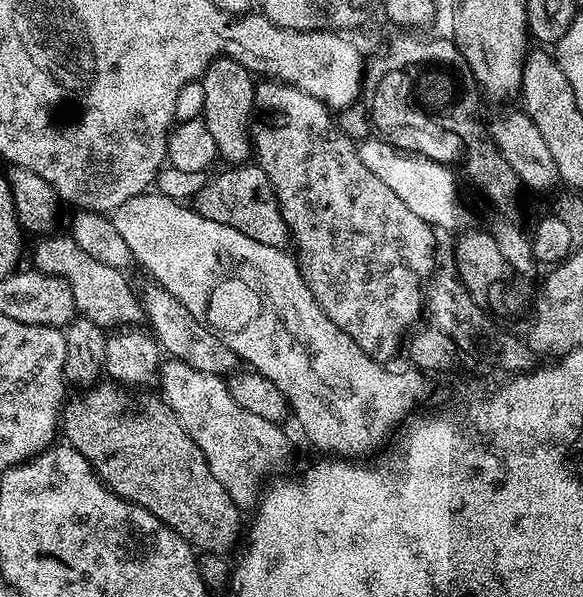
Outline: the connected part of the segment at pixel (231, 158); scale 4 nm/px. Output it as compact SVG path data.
M220 56L207 67L200 79L202 86L202 119L204 125L210 132L210 136L215 140L215 148L219 159L228 161L229 165L241 165L245 163L252 152L251 139L251 115L253 112L253 102L256 97L256 80L253 73L248 68L242 66L240 62L231 56Z

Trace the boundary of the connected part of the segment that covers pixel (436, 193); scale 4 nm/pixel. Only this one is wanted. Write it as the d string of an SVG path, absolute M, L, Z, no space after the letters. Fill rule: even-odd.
M371 137L357 145L362 164L394 191L418 218L438 230L464 230L471 225L470 216L458 196L453 171L447 165L423 156L402 153L379 137Z

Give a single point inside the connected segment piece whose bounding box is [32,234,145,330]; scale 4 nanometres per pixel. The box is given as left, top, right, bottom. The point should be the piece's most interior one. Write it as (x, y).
(103, 295)

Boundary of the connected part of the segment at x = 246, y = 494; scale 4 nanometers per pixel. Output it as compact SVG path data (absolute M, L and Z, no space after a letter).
M165 359L158 373L159 384L170 410L174 410L186 434L190 434L198 450L202 450L210 474L222 482L237 508L251 509L259 501L262 485L273 475L271 472L288 456L288 436L283 427L238 406L225 377L194 370L185 360Z

